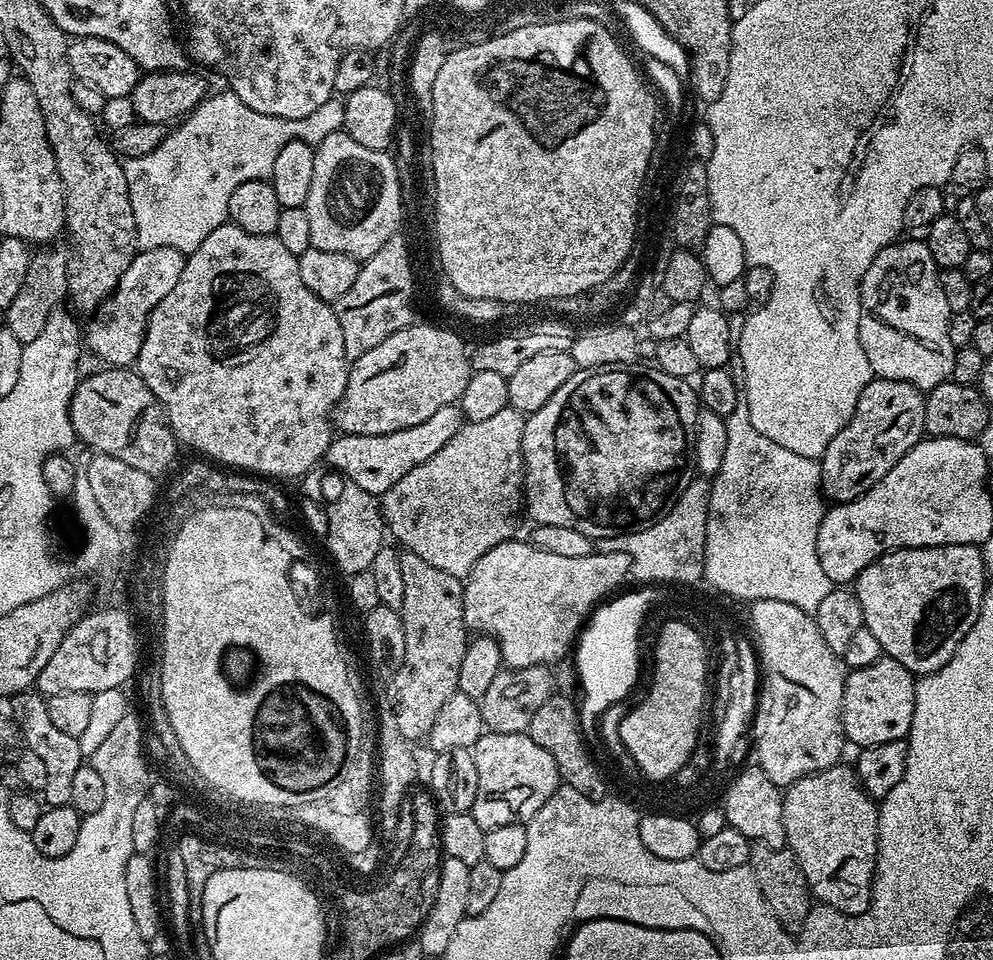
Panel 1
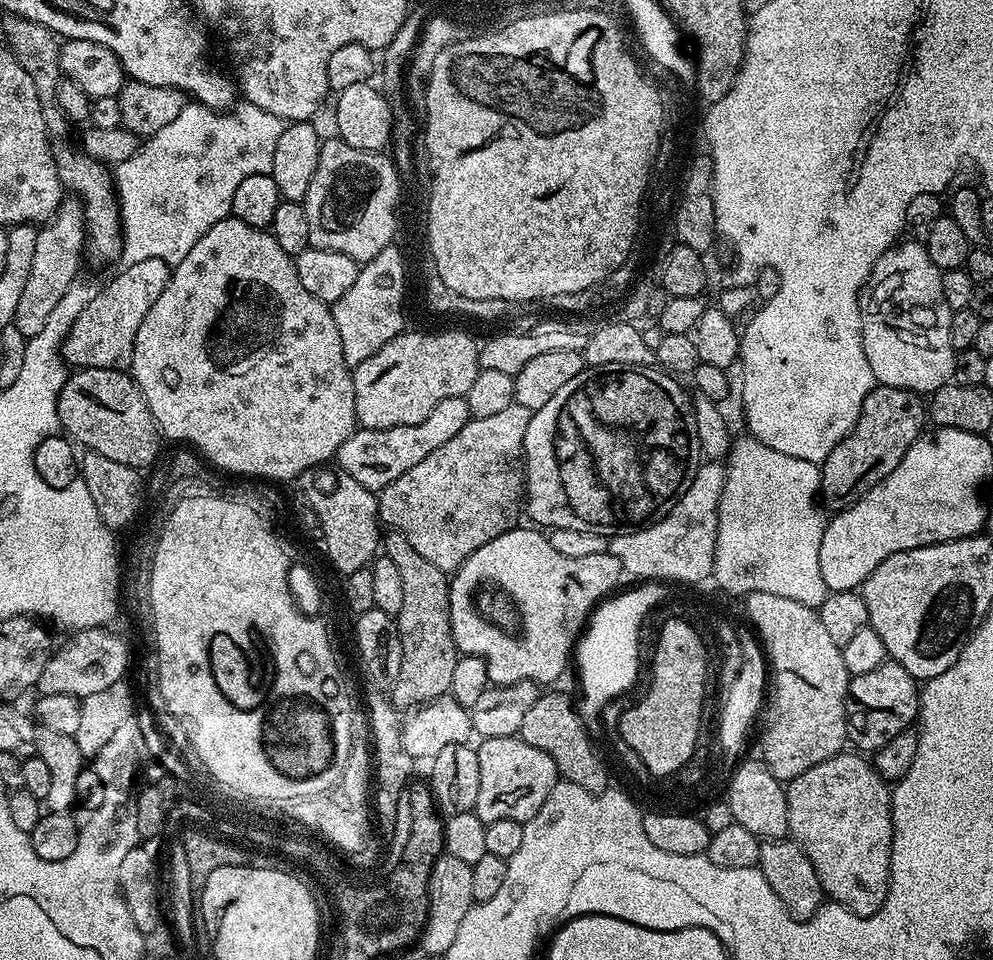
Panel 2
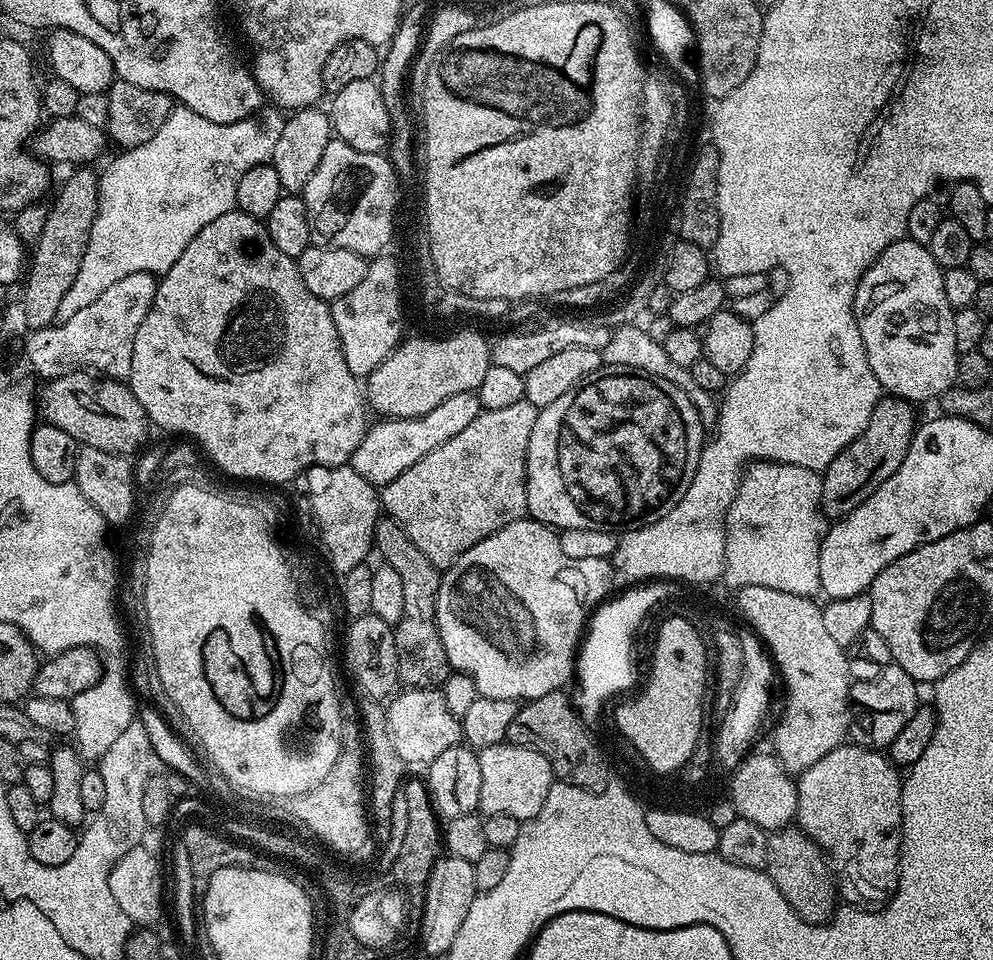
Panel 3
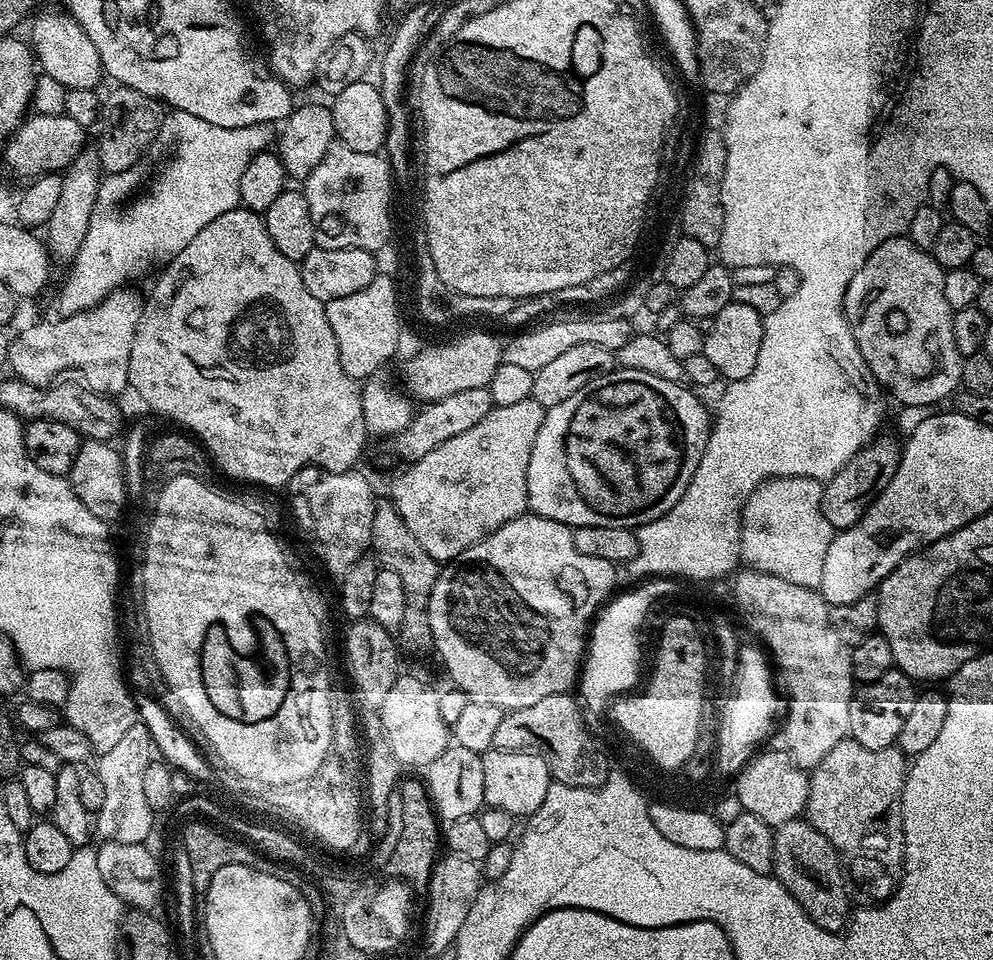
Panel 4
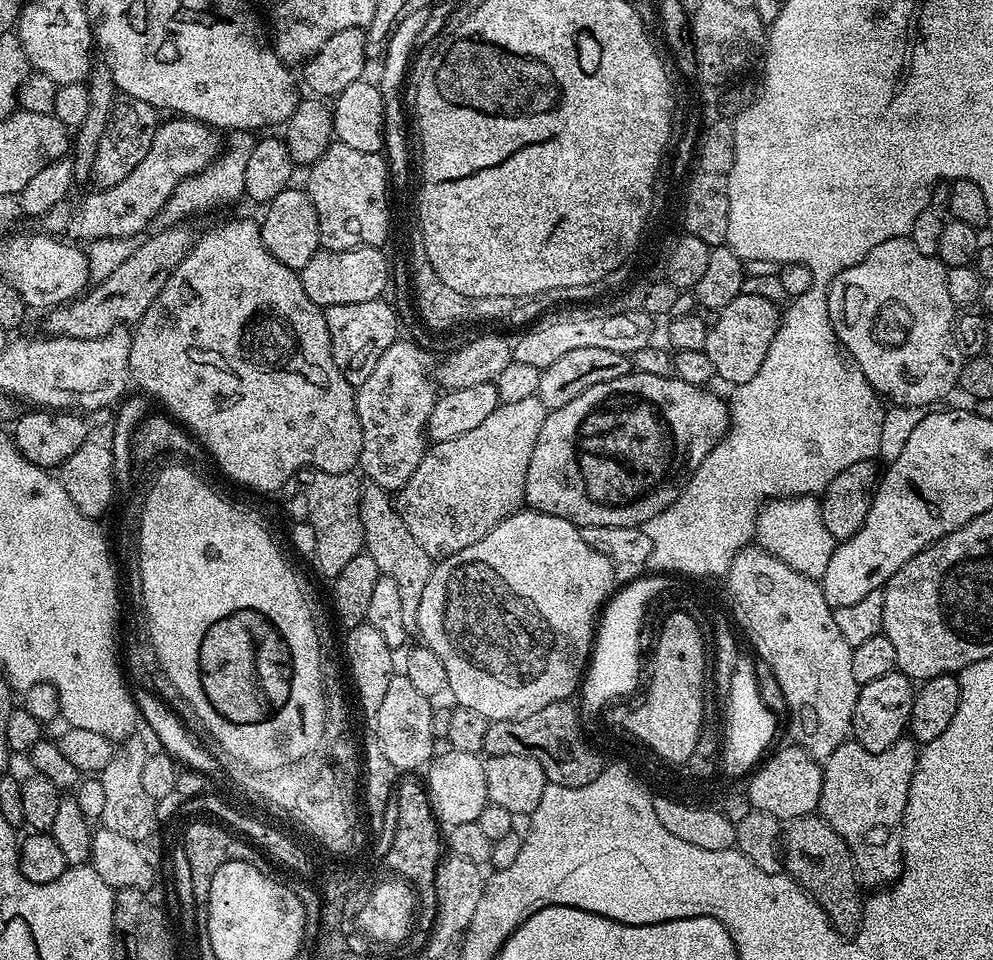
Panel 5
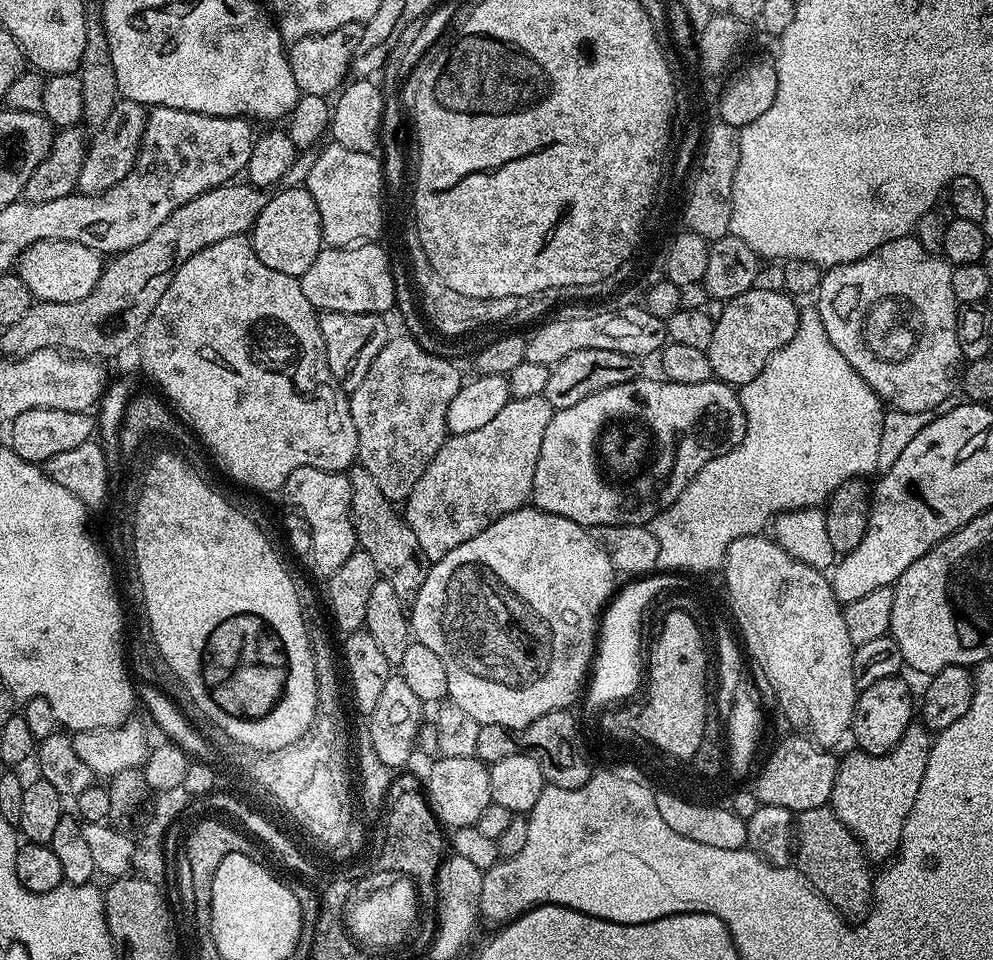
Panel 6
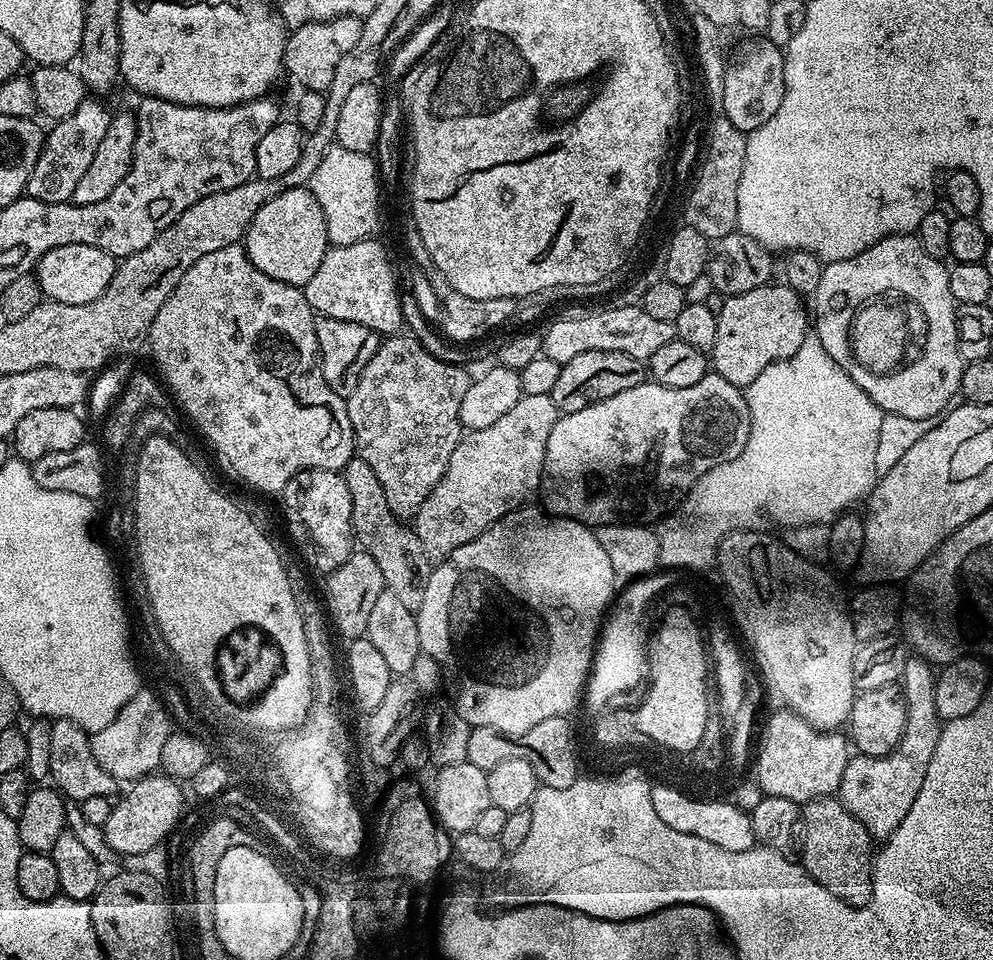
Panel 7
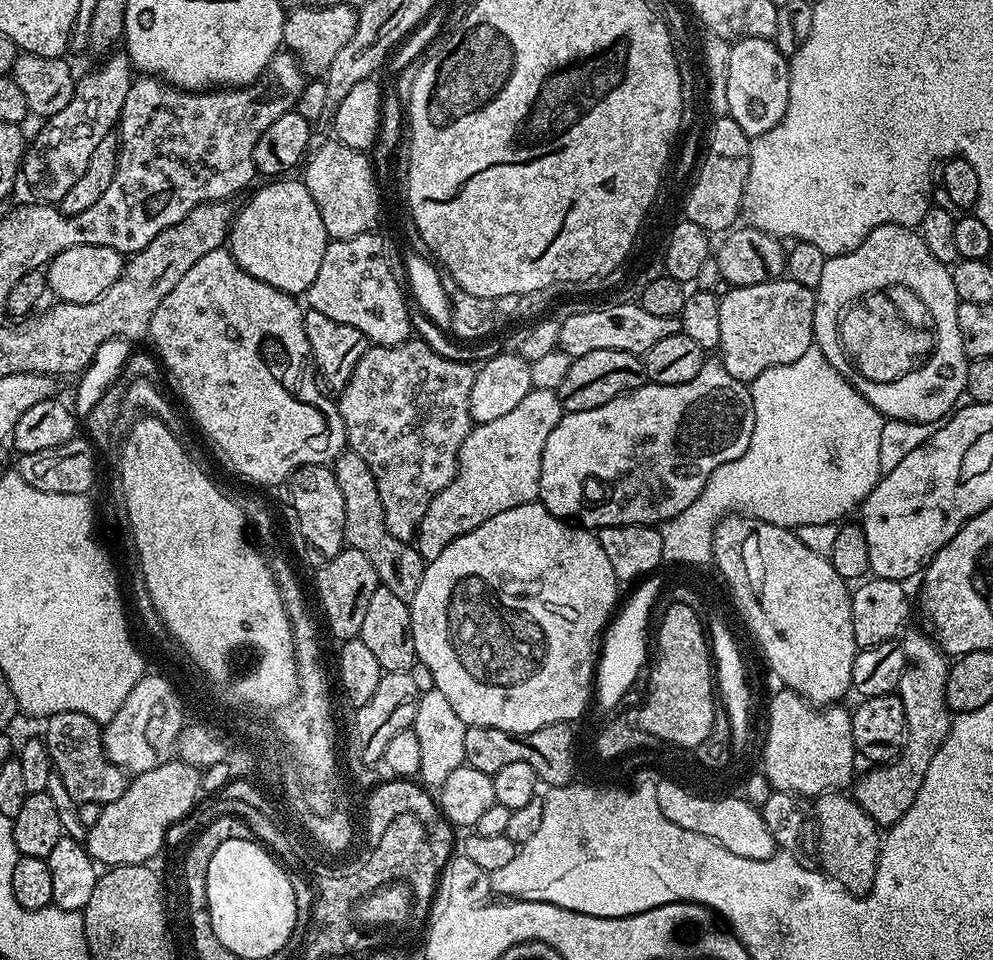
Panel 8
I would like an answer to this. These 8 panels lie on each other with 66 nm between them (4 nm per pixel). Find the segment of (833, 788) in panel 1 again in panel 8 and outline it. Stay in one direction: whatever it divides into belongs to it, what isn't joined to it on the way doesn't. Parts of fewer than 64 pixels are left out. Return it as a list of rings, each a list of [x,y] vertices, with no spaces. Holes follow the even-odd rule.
[[[912,632],[902,640],[904,649],[904,673],[900,679],[900,688],[912,688],[911,700],[905,703],[904,717],[908,723],[906,743],[899,757],[890,764],[869,767],[864,777],[854,784],[854,798],[866,814],[877,826],[891,826],[914,806],[914,798],[918,798],[918,790],[922,787],[922,778],[926,778],[926,769],[934,754],[942,746],[952,725],[952,716],[946,702],[946,678],[950,667],[949,657],[941,650],[931,635],[923,636],[920,632]]]

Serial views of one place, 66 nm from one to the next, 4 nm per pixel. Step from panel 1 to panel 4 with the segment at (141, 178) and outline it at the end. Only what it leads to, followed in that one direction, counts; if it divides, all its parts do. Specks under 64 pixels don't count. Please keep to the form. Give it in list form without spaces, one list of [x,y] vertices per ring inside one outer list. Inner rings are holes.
[[[175,110],[169,111],[160,125],[160,136],[163,139],[176,140],[173,150],[173,160],[160,172],[160,177],[152,184],[152,193],[141,200],[133,202],[129,208],[116,208],[132,192],[136,184],[135,171],[114,172],[105,175],[100,181],[96,212],[90,218],[90,230],[86,230],[86,239],[82,242],[82,250],[72,260],[67,269],[68,277],[60,288],[60,316],[73,316],[79,312],[88,312],[98,302],[102,302],[111,292],[127,285],[128,279],[135,272],[143,270],[147,264],[159,265],[177,256],[190,242],[194,242],[194,234],[214,218],[222,218],[230,210],[241,207],[240,179],[246,166],[250,166],[250,158],[265,151],[273,143],[274,128],[271,124],[255,124],[254,126],[214,126],[210,122],[202,122],[202,118],[194,118],[194,114],[186,114]]]

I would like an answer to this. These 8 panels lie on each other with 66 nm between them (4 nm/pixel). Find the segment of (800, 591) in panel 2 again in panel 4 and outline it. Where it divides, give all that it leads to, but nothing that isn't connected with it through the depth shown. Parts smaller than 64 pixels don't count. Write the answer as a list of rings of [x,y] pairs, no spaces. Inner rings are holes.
[[[776,476],[759,484],[749,494],[741,515],[745,518],[744,552],[748,560],[769,577],[819,589],[826,550],[830,550],[834,535],[826,514],[822,514],[823,493],[821,481],[805,476]]]

